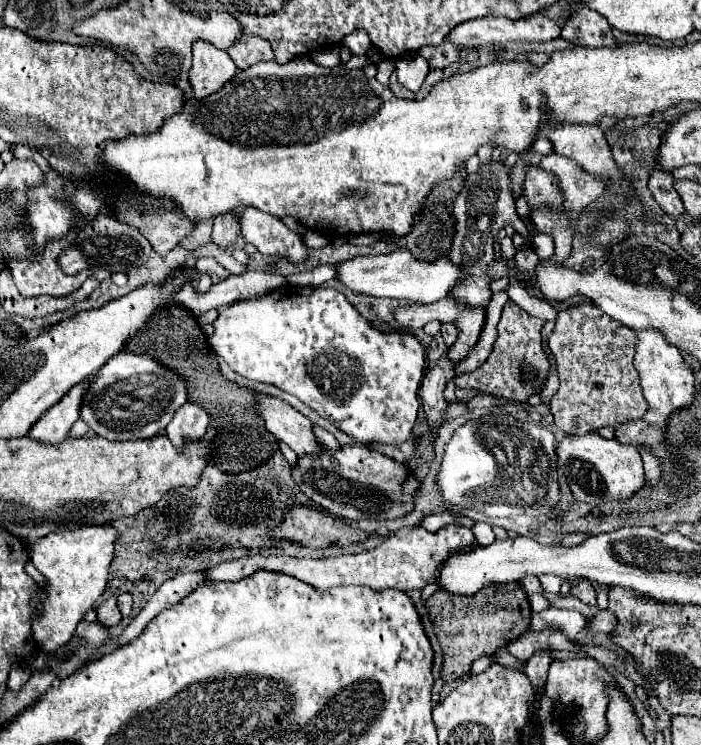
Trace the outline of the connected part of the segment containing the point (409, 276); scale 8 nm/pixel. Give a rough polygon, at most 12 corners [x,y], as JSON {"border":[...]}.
{"border":[[409,250],[341,262],[339,280],[369,296],[431,304],[467,278],[449,256]]}

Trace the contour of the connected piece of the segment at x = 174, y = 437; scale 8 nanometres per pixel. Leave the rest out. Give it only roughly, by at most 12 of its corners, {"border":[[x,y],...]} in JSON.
{"border":[[195,402],[183,404],[165,428],[181,448],[185,438],[203,438],[209,414]]}

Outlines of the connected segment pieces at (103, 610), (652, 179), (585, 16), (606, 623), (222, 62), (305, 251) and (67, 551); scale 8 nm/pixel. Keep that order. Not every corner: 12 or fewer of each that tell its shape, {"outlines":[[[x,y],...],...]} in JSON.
{"outlines":[[[115,596],[97,608],[97,620],[109,628],[121,622]],[[649,168],[649,190],[673,218],[685,212],[673,174]],[[577,10],[561,38],[575,46],[617,46],[609,22]],[[605,614],[593,616],[587,622],[589,632],[609,632],[617,624],[617,618]],[[193,44],[189,82],[197,100],[217,92],[237,66],[225,50]],[[251,206],[241,212],[241,236],[263,256],[305,262],[301,234]],[[55,532],[29,546],[45,576],[33,640],[55,652],[107,584],[117,532]]]}

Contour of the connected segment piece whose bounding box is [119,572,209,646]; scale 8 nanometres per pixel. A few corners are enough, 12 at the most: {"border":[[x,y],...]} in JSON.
{"border":[[177,574],[163,582],[119,636],[137,638],[163,610],[179,604],[209,578]]}

